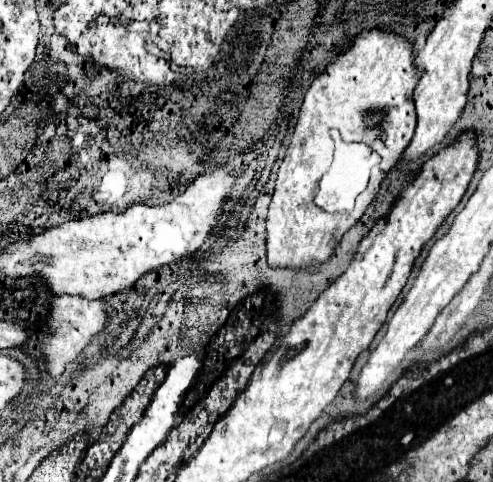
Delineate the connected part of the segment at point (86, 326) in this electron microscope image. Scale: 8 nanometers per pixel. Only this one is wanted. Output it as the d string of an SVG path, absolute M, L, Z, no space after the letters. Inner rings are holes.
M52 296L48 300L50 308L46 314L46 332L40 334L40 350L44 358L44 372L52 378L58 378L64 372L64 366L76 360L84 348L98 336L106 326L106 310L100 300L86 300L80 296Z

